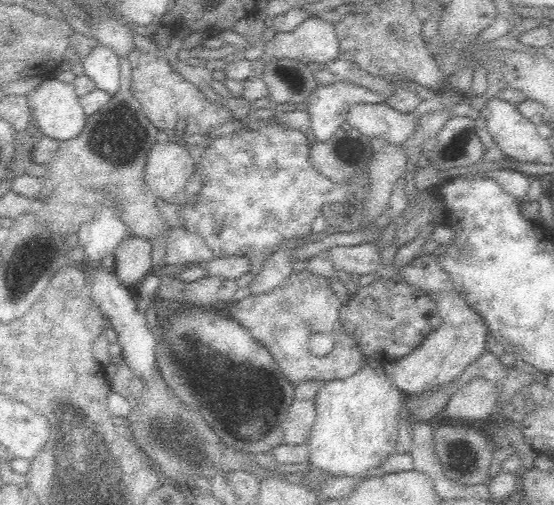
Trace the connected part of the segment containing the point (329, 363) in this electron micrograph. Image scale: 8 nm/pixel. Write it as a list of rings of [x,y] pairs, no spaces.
[[[307,269],[294,272],[275,290],[261,294],[251,293],[240,301],[234,301],[223,310],[227,316],[236,320],[241,326],[249,330],[251,336],[261,343],[271,353],[275,363],[285,375],[285,378],[294,385],[327,382],[327,380],[343,380],[357,370],[370,363],[365,355],[359,351],[359,345],[351,334],[343,328],[339,321],[339,310],[345,304],[345,300],[329,287],[330,279],[313,274]]]

